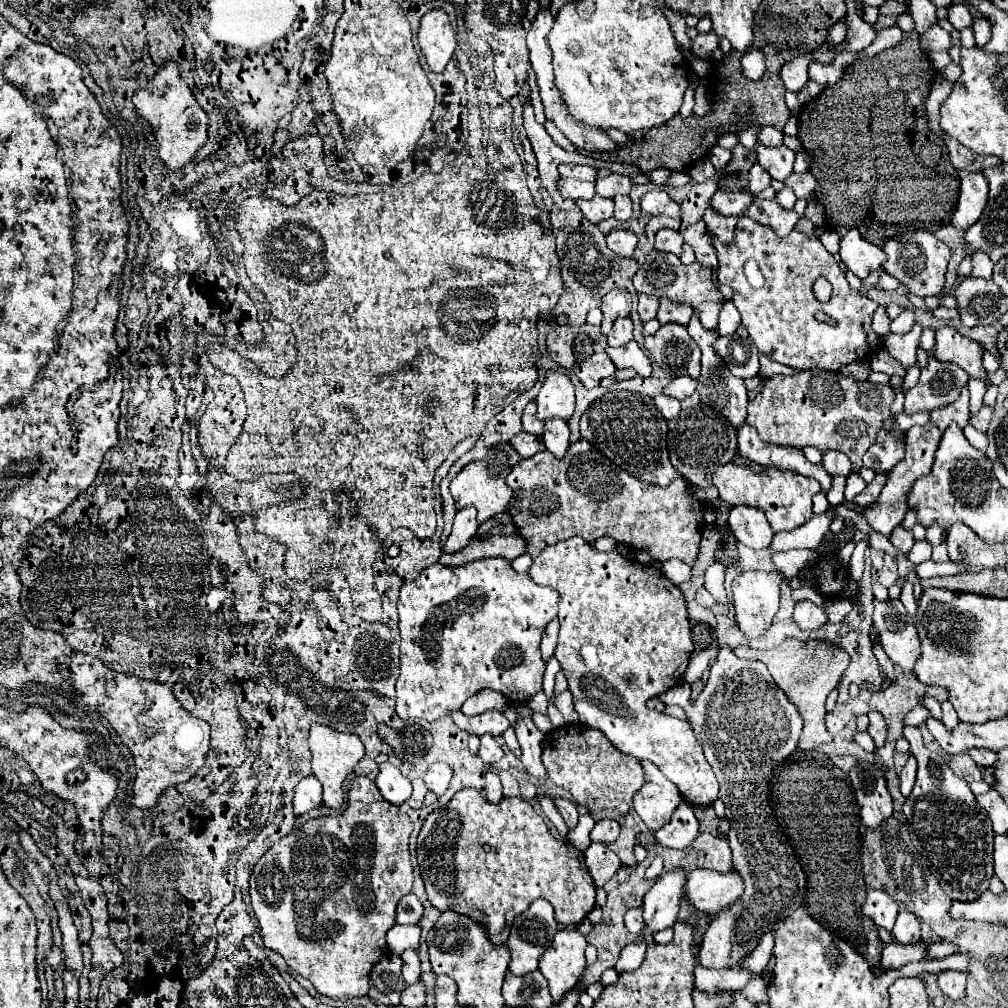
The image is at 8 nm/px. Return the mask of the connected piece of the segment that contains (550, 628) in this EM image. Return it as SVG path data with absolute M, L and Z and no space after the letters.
M552 619L548 625L546 625L546 631L544 631L544 637L542 637L542 657L544 661L548 661L552 655L554 655L554 649L556 649L556 641L558 641L558 631L560 631L560 621L558 619Z

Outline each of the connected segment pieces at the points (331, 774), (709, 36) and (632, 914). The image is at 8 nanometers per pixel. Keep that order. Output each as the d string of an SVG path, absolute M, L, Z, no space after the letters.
M314 723L310 727L308 745L312 751L312 773L324 787L324 805L328 805L332 809L340 809L344 803L342 781L354 769L354 765L364 757L364 745L362 745L360 737L354 733L340 733L336 729L330 729L330 727L318 725L318 723Z
M710 29L708 33L700 33L694 41L692 41L692 53L702 57L702 59L708 59L710 53L714 49L720 47L720 37Z
M642 907L630 909L630 911L624 915L624 925L626 925L626 929L628 929L632 935L642 935L642 931L644 931Z

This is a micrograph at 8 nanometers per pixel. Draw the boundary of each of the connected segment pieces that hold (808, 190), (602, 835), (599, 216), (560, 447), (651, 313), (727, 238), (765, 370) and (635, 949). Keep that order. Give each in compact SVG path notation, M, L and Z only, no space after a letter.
M806 171L806 173L792 173L786 181L774 181L772 183L772 187L776 191L782 191L784 187L790 187L796 193L798 199L810 199L814 189L816 189L816 185L818 185L818 181L816 181L816 177L810 175L810 171Z
M602 819L602 821L598 821L598 823L594 825L594 829L590 831L590 839L592 839L594 843L604 843L604 845L608 845L608 843L616 841L618 831L620 831L620 825L618 825L616 821L612 821L612 819Z
M594 195L590 201L578 201L578 207L584 213L584 217L592 223L600 223L600 221L612 217L612 213L614 213L612 199L604 199L600 195Z
M548 419L546 421L546 429L542 435L542 441L546 445L546 449L554 455L554 457L564 457L566 449L568 449L568 423L564 419Z
M640 295L640 303L638 303L640 321L646 323L646 321L654 319L656 311L658 311L658 299L656 297L644 297L644 295Z
M708 209L708 213L704 215L706 227L708 231L718 237L724 243L730 243L734 237L734 229L738 223L738 217L720 217L720 213L716 213L714 209Z
M760 355L760 377L772 377L774 373L786 373L786 375L792 375L794 369L788 367L788 365L782 365L782 363L776 363L764 355Z
M636 941L636 943L628 943L628 947L622 949L620 953L620 959L616 963L616 971L622 973L622 971L630 971L630 969L638 969L642 965L642 959L644 959L644 953L646 953L646 943L644 941Z

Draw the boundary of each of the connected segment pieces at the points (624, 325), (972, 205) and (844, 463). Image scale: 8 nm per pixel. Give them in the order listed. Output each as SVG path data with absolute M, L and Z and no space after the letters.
M624 317L624 319L616 319L612 331L608 333L608 345L612 347L620 347L626 345L628 341L632 341L632 319Z
M960 171L960 197L956 211L952 215L952 227L958 231L968 231L972 227L988 201L988 181L982 175L982 171L970 173L970 171Z
M828 451L824 457L822 457L822 465L826 467L828 473L834 475L844 475L848 477L850 475L850 467L852 467L852 461L848 461L848 457L840 451Z

